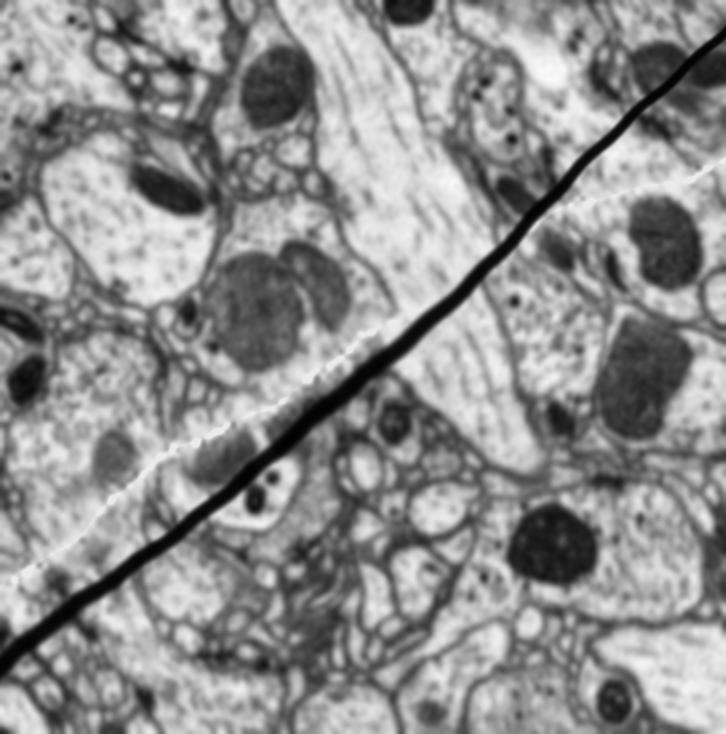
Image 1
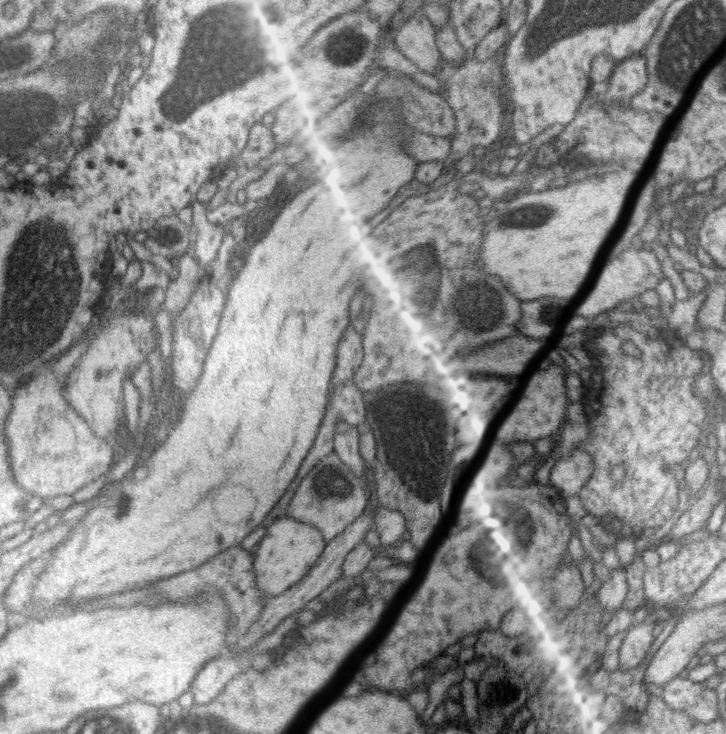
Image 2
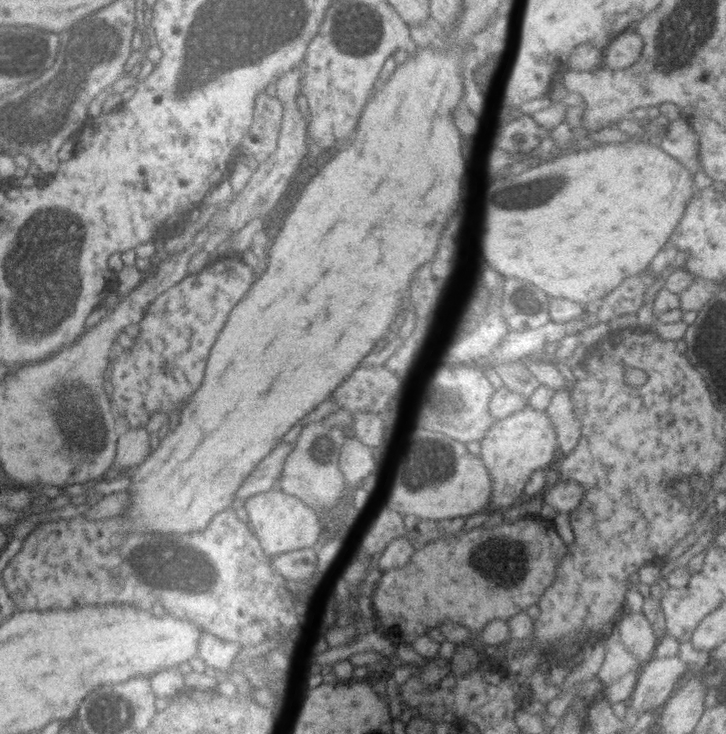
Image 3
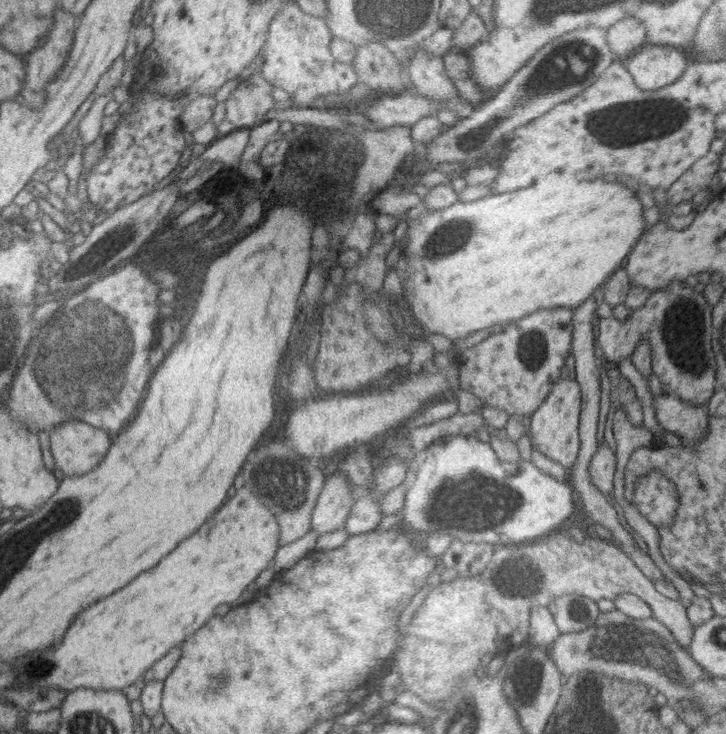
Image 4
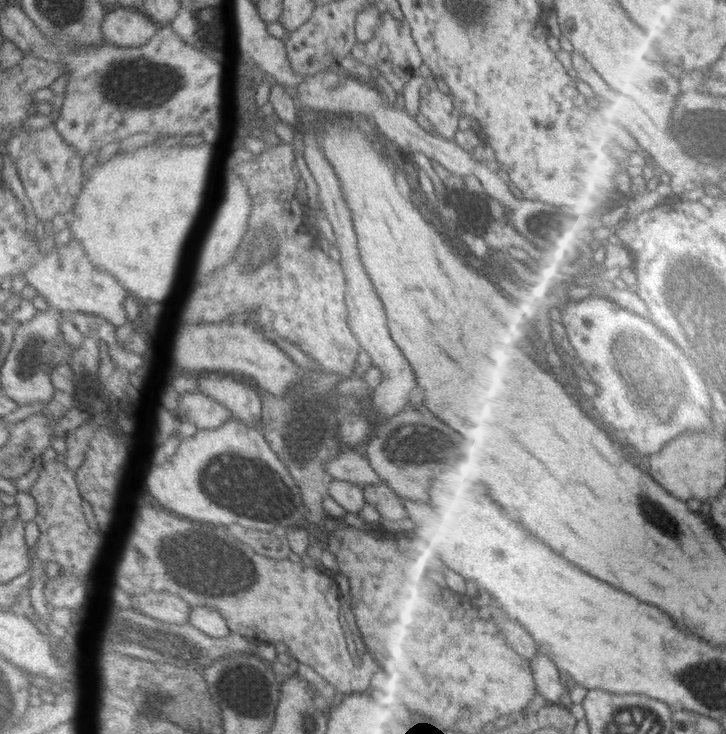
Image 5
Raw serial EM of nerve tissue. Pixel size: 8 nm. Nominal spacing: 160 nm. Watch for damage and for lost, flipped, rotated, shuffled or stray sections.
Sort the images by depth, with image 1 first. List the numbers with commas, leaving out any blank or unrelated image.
1, 3, 2, 5, 4

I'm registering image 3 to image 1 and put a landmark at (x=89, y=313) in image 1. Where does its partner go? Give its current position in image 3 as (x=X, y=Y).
(x=658, y=303)

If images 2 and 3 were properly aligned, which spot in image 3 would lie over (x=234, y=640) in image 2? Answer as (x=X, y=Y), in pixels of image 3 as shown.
(x=236, y=618)

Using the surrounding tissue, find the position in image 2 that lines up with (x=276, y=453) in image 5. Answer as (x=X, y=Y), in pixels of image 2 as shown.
(x=441, y=469)

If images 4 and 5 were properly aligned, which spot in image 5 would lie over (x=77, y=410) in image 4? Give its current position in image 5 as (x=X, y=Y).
(x=680, y=439)

